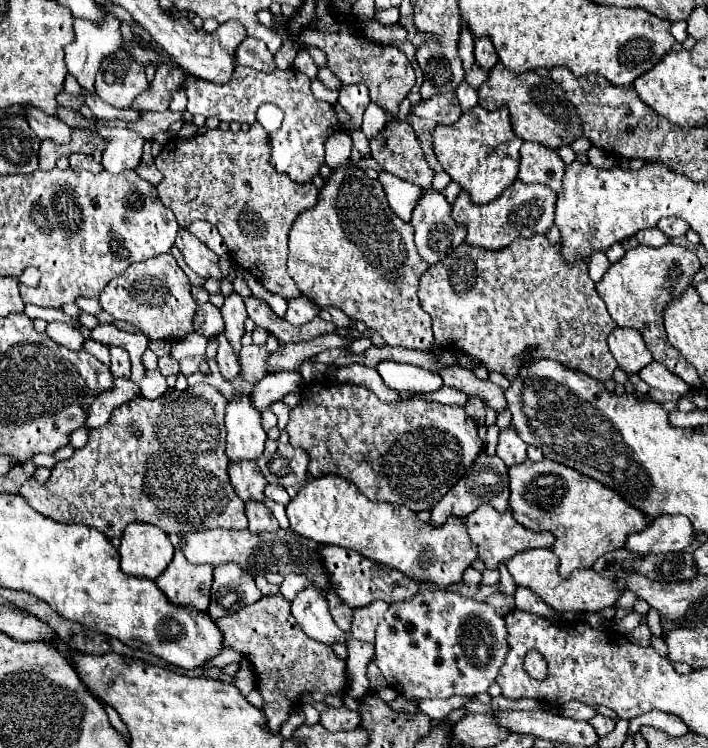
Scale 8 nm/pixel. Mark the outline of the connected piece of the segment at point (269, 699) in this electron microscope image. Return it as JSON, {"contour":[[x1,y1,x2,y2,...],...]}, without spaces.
{"contour":[[281,594,263,596,259,602,245,606,237,614,215,620,225,634,223,646,231,646,233,650,245,654,253,664,259,692,265,700,263,712,271,732,279,732,281,724,289,718,289,710,273,710,273,690,281,692,291,702,297,702,303,692,331,694,347,690,345,660,339,658,331,646,307,638,291,616,289,606,291,604]]}

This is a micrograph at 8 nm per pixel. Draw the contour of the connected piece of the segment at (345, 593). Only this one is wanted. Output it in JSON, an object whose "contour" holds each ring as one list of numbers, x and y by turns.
{"contour":[[321,546,321,556,325,560,325,568,331,576,333,592,339,594,339,598,349,604,351,608,367,606,375,600,383,600,387,604,399,602,403,598,411,598,419,590,419,582,411,582,411,578,403,578,399,570,391,570,387,566,379,566,379,562,371,562,369,558,363,558,355,550,347,550,341,546]]}

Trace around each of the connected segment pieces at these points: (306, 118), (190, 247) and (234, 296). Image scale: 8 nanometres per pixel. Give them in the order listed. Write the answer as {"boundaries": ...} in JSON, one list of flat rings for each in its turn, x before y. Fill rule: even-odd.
{"boundaries":[[[237,66,233,72,233,78,225,82,225,84,215,84,215,82,203,82,201,78,189,76,183,90,187,92,187,112,195,114,203,114,205,118,215,116,221,122,247,122,253,124,255,122,255,112,261,104,265,102,273,102,277,104,283,112,285,112,285,120,283,126,279,128,279,158,283,158,283,164,273,164,273,168,277,172,285,172,291,176,291,180,295,182,311,182,311,178,319,172,319,166,325,162,325,150,323,144,325,140,347,126,341,126,335,118,335,110,331,104,327,102,319,102,313,98,309,84,311,80,305,74,299,74,295,70,275,70,271,74,263,74,245,66],[229,82,237,82,235,88,231,88,229,92],[289,138,295,138,295,148,287,148,285,142,289,142]],[[181,228,175,240,175,246,181,250,187,266,201,278,217,278,221,280,219,272,219,258,203,244,199,242,187,228]],[[231,292,225,298,225,304,221,306,221,312,223,312,223,320,225,320,225,334,231,342,231,346,235,348,235,354,239,356,241,336,245,334,245,318,247,318,243,298,237,292]]]}

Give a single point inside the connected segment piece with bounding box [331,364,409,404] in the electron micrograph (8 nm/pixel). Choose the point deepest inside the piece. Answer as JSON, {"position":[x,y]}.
{"position":[357,374]}

